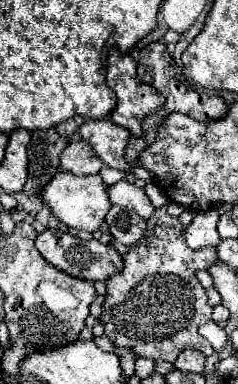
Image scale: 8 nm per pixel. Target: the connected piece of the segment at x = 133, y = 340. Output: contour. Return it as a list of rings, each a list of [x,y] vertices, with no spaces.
[[[156,226],[152,232],[148,232],[146,240],[142,240],[136,248],[132,248],[124,258],[124,270],[120,274],[114,274],[106,282],[106,300],[102,304],[102,316],[100,322],[104,324],[106,336],[116,344],[124,346],[136,352],[136,356],[152,358],[152,360],[168,360],[174,362],[178,354],[186,348],[200,350],[204,356],[210,356],[214,350],[210,342],[198,334],[198,328],[206,322],[210,322],[212,306],[208,304],[206,290],[196,278],[196,272],[200,268],[212,268],[218,260],[216,248],[202,248],[202,250],[190,250],[186,246],[184,234],[176,228],[162,228]]]

